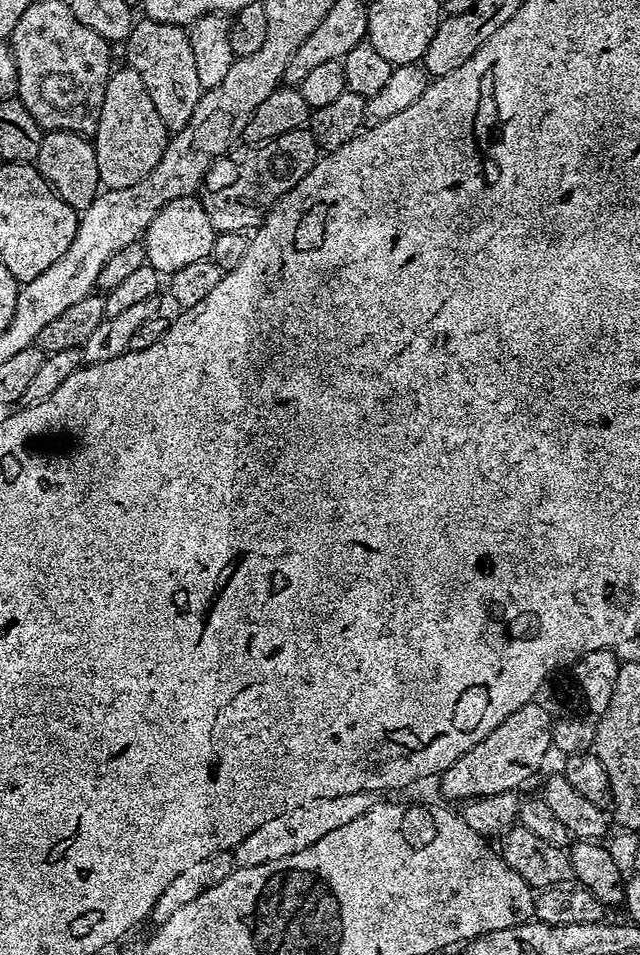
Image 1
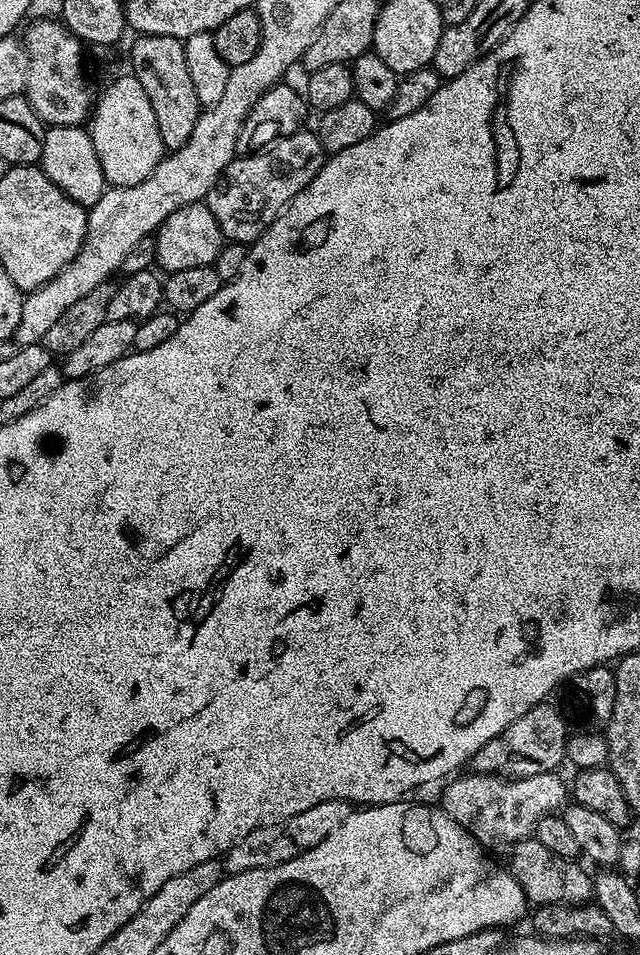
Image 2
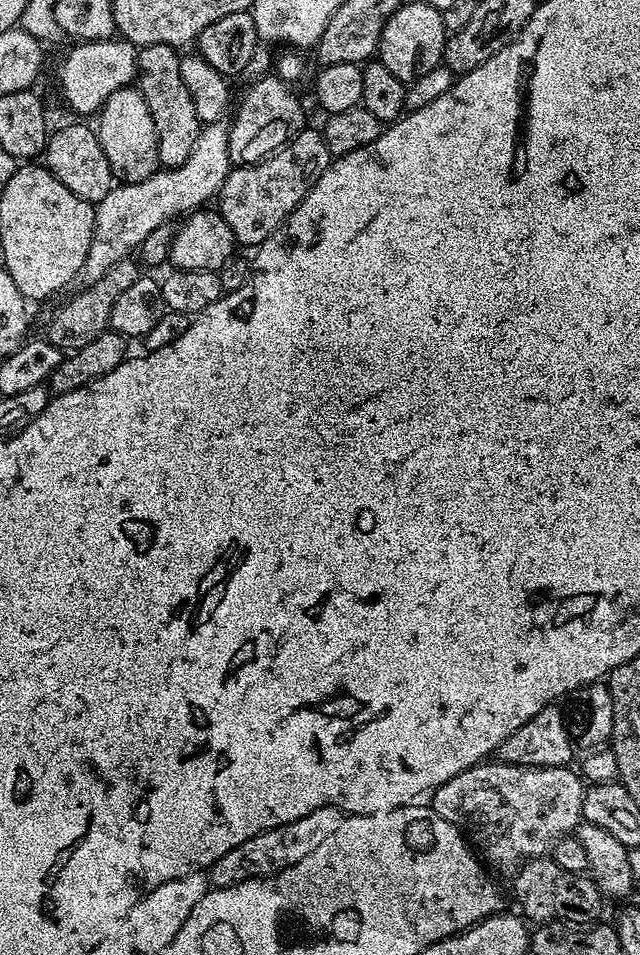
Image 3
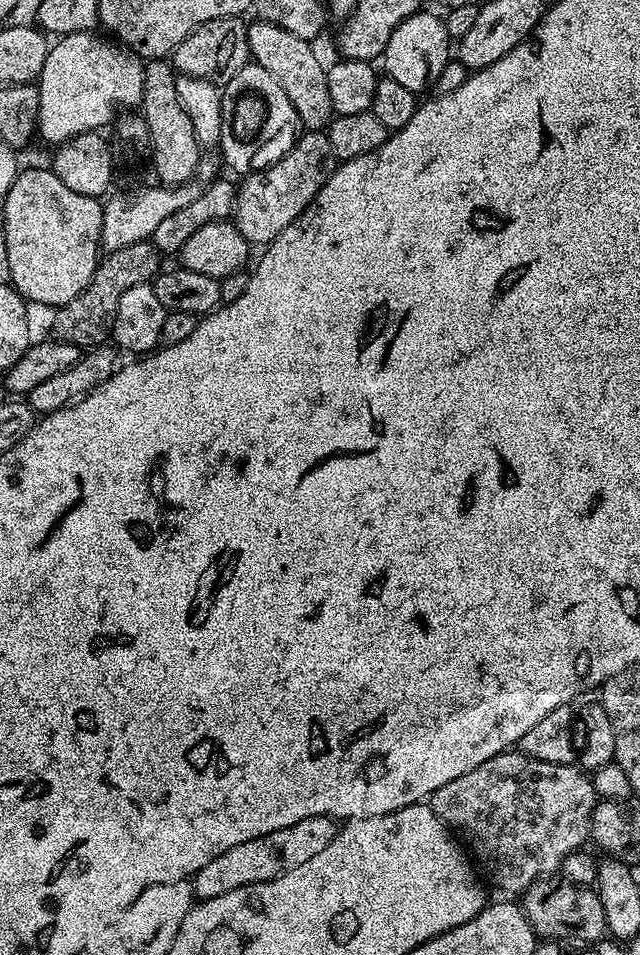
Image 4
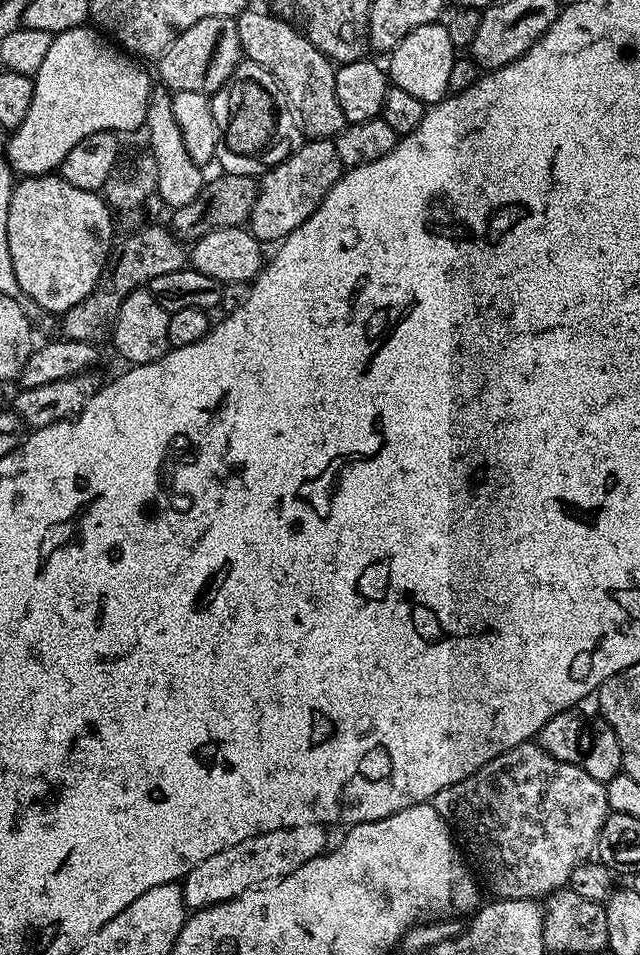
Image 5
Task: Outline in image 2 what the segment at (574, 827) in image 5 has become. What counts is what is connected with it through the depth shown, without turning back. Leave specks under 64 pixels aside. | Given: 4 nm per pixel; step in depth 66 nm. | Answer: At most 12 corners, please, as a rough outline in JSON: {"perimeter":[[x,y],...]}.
{"perimeter":[[559,771],[457,775],[438,804],[488,850],[570,800]]}

